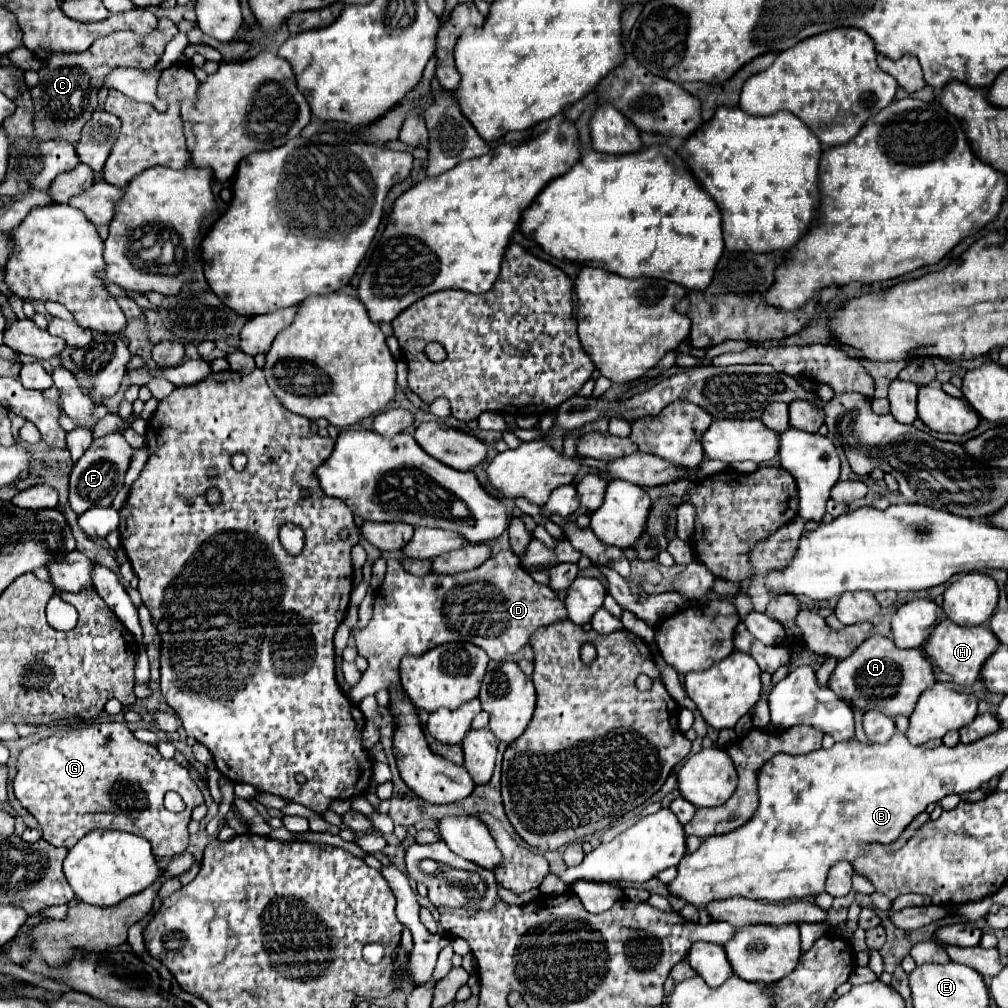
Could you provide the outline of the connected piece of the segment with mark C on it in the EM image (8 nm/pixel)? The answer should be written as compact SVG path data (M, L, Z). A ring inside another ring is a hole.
M160 18L158 26L148 38L140 38L132 32L114 32L106 38L96 40L86 52L80 54L53 54L40 70L40 84L32 88L34 98L34 136L36 138L64 138L76 144L80 130L88 122L90 114L96 110L96 96L102 86L104 76L114 68L136 66L152 68L164 54L166 44L178 34L172 20Z

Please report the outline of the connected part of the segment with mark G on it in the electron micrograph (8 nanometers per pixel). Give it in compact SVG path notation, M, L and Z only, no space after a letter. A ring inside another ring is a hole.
M124 722L90 724L80 730L56 732L28 746L18 760L14 794L18 802L38 820L42 828L42 838L52 846L72 848L90 830L124 830L146 838L152 844L154 856L158 858L172 858L186 850L188 822L190 822L192 808L204 802L198 784L192 782L190 770L180 766L176 760L162 758L156 746L136 740ZM168 790L174 790L182 796L182 800L186 802L184 812L174 814L164 808L164 794ZM116 816L124 816L124 822L112 822Z

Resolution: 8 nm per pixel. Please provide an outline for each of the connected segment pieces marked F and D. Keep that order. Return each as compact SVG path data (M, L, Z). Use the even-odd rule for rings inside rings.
M106 434L92 440L84 456L74 464L70 472L70 506L76 514L84 514L92 506L110 506L120 486L124 486L124 474L130 466L132 448L122 434Z
M502 550L490 560L486 560L482 566L452 576L428 574L424 578L418 578L408 574L398 560L388 560L386 578L374 598L374 616L364 630L354 628L352 632L356 638L358 654L368 660L368 670L362 674L360 682L352 688L350 698L354 704L358 704L364 696L376 694L382 688L384 690L392 686L400 688L398 666L400 666L400 658L406 654L420 656L438 644L466 640L480 646L490 656L490 660L504 662L508 660L508 656L516 654L522 646L528 644L528 638L536 628L548 626L558 620L566 620L564 602L558 600L552 588L532 580L532 576L520 566L520 560L512 550Z

